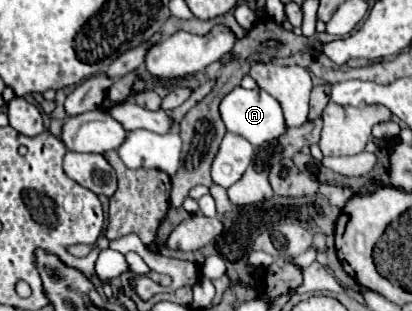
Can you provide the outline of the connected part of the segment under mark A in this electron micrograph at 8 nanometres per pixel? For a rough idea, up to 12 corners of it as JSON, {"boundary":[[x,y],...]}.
{"boundary":[[232,89],[220,103],[230,133],[254,147],[286,131],[264,89]]}

